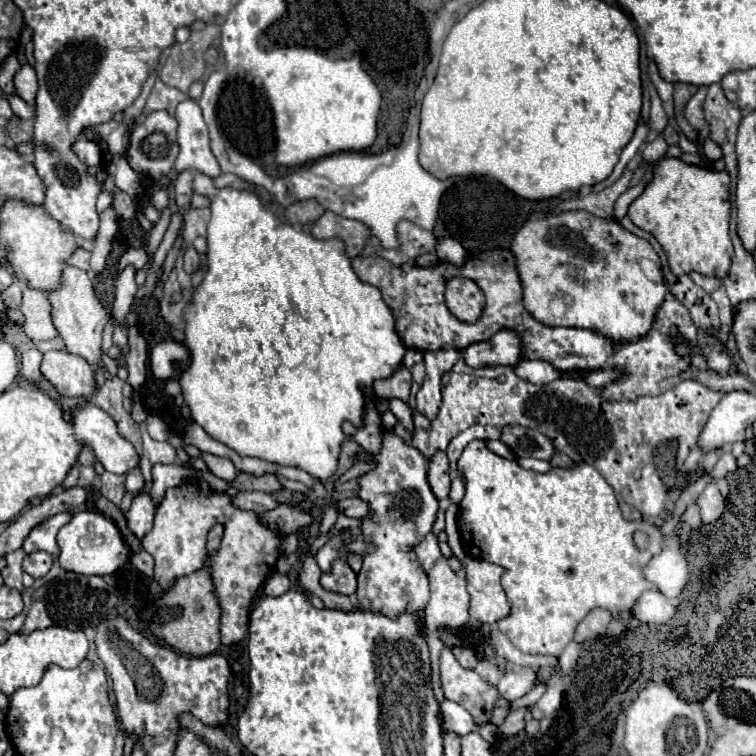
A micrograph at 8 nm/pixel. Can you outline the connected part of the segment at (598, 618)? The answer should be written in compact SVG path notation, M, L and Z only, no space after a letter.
M594 608L588 612L588 616L578 624L574 640L584 642L584 640L594 640L598 636L606 634L606 626L612 620L612 614L604 608Z

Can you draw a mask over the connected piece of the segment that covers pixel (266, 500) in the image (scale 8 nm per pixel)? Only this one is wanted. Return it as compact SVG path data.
M238 492L236 496L230 496L230 498L232 498L234 508L250 510L250 512L256 512L256 514L268 512L268 510L278 506L278 502L266 492Z

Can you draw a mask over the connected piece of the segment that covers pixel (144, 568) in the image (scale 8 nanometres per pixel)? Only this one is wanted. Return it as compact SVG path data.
M140 548L138 552L132 552L130 554L130 564L147 577L153 577L154 558L144 548Z

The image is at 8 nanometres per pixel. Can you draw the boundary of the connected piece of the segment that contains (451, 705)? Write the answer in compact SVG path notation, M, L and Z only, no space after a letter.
M444 700L440 702L440 714L442 714L442 728L456 732L458 736L470 734L476 730L476 724L472 720L472 716L456 702Z

